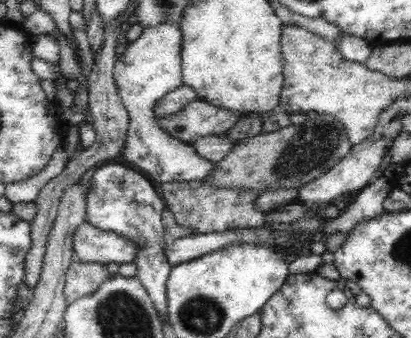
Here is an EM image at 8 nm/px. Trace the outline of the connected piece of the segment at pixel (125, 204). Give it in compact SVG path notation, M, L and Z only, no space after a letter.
M118 163L102 164L102 168L95 168L94 175L91 178L88 192L85 196L88 221L91 225L96 226L100 230L113 231L114 234L124 235L125 238L132 239L138 245L136 258L132 262L136 266L136 277L147 290L149 297L152 299L159 317L166 317L166 295L165 286L170 270L173 268L168 263L166 257L166 246L168 244L165 234L165 226L163 225L162 213L165 207L163 198L156 194L156 186L152 186L146 178L142 178L140 174L132 172L132 169L124 168L124 165Z

